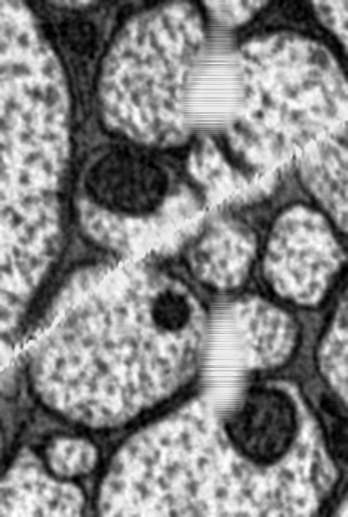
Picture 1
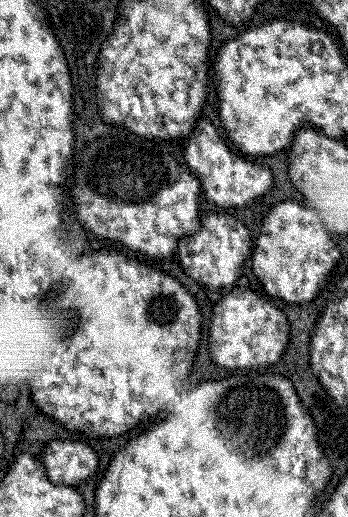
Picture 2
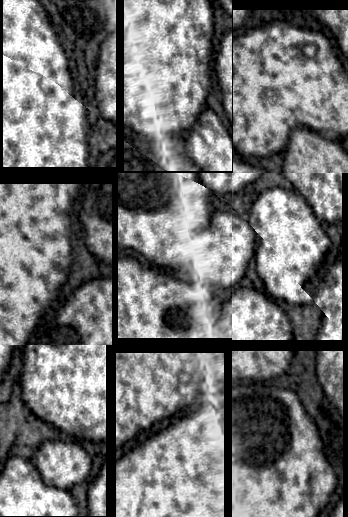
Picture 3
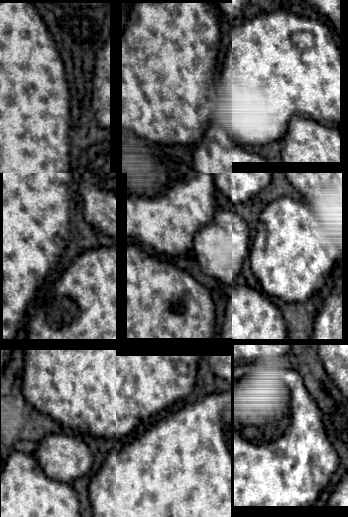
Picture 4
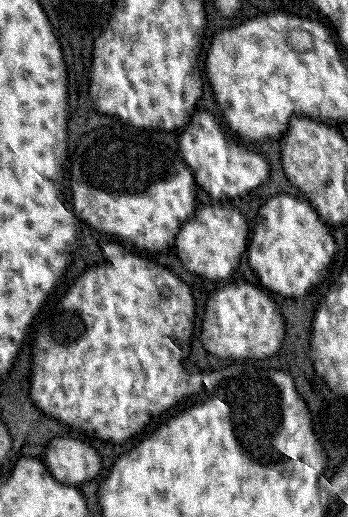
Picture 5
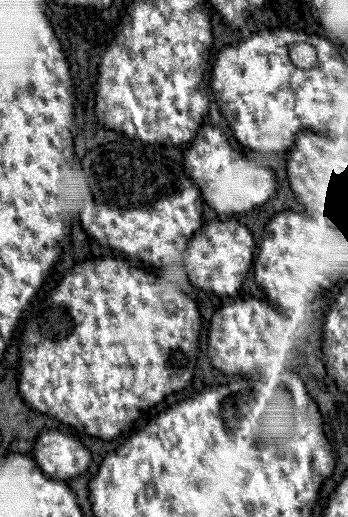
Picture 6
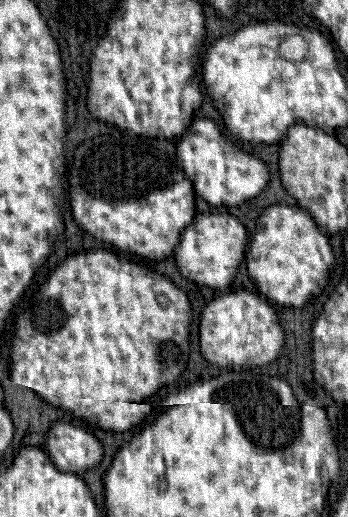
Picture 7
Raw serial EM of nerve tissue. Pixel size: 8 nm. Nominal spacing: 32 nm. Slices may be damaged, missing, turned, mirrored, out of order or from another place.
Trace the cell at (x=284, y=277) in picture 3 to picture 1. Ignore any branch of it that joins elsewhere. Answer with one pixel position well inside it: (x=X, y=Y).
(x=305, y=257)

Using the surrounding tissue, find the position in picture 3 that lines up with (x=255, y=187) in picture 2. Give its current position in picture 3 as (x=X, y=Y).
(x=244, y=176)

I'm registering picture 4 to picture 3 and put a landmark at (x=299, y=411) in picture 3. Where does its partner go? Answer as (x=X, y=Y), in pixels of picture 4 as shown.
(x=301, y=392)

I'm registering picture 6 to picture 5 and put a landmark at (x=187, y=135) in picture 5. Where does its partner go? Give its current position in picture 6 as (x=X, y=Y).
(x=194, y=152)

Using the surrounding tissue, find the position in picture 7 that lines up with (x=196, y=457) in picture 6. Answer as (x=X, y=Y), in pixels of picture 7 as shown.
(x=208, y=450)

